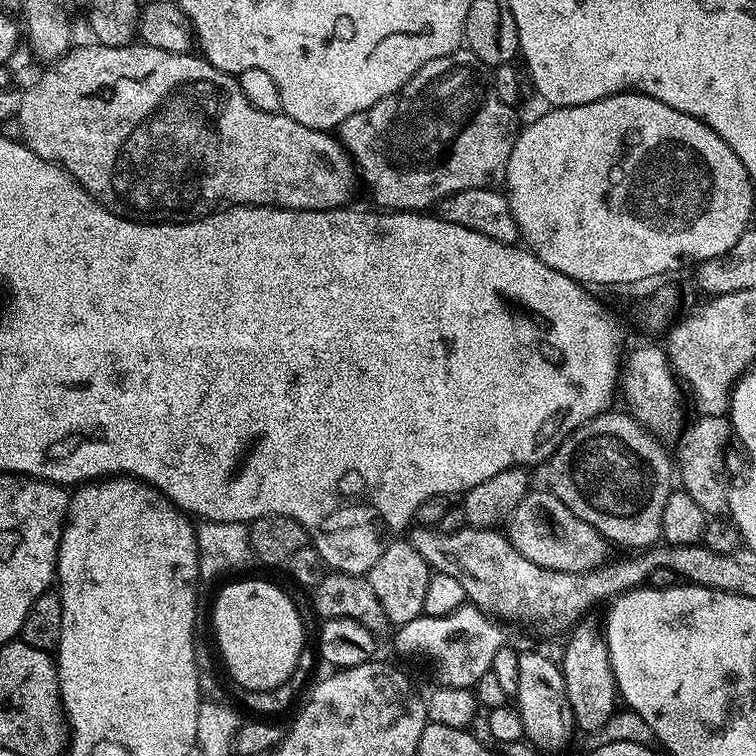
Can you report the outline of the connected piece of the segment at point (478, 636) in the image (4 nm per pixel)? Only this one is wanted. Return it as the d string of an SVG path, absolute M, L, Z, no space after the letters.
M471 604L446 616L425 616L421 614L410 622L397 627L394 648L406 658L422 658L431 664L432 674L439 687L472 688L482 676L491 671L494 655L504 640L495 621Z

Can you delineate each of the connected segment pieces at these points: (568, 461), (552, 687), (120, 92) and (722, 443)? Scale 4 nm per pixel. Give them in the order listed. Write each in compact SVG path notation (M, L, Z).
M605 410L599 416L595 416L593 420L587 420L580 428L575 428L570 435L564 439L562 446L558 446L558 450L549 456L546 461L546 469L548 468L548 484L555 496L574 514L578 514L578 518L582 518L582 522L590 522L590 526L594 526L604 535L604 539L613 545L625 544L626 547L632 548L628 550L644 550L649 546L655 545L661 539L660 531L662 530L662 510L666 510L666 498L674 491L674 464L668 461L668 452L663 443L657 440L647 428L643 428L640 423L632 417L627 411L612 412L613 410Z
M520 652L518 658L518 690L514 697L515 707L520 710L522 726L527 743L533 748L540 749L541 753L560 752L572 740L572 732L576 728L576 719L570 710L570 698L566 698L566 682L559 663L556 664L548 656L543 656L540 652Z
M97 42L91 44L89 48L76 48L69 56L62 57L49 72L41 74L40 81L32 89L24 92L18 117L21 132L19 135L31 152L66 169L89 192L93 200L98 201L103 208L109 208L115 216L153 224L183 224L185 221L182 218L160 218L160 216L170 216L174 210L182 210L182 204L186 204L178 202L178 186L180 186L180 198L188 200L188 204L192 202L192 208L188 208L192 220L196 220L196 214L211 215L221 206L330 210L343 208L351 201L348 199L356 188L356 180L358 184L358 169L343 143L335 135L319 132L310 126L302 126L302 122L294 122L294 118L284 115L281 111L258 110L258 106L254 106L248 101L246 94L242 94L240 81L233 73L218 70L199 55L158 50L143 42L133 42L123 48L107 48Z
M701 415L700 420L696 420L687 425L681 436L678 437L678 445L680 444L680 464L678 460L678 480L682 483L683 491L690 494L690 498L694 498L694 502L698 502L698 506L702 506L705 517L708 518L724 518L729 515L728 507L730 506L730 483L728 484L728 460L724 455L728 452L728 439L733 439L734 429L730 423L728 416L705 416Z

